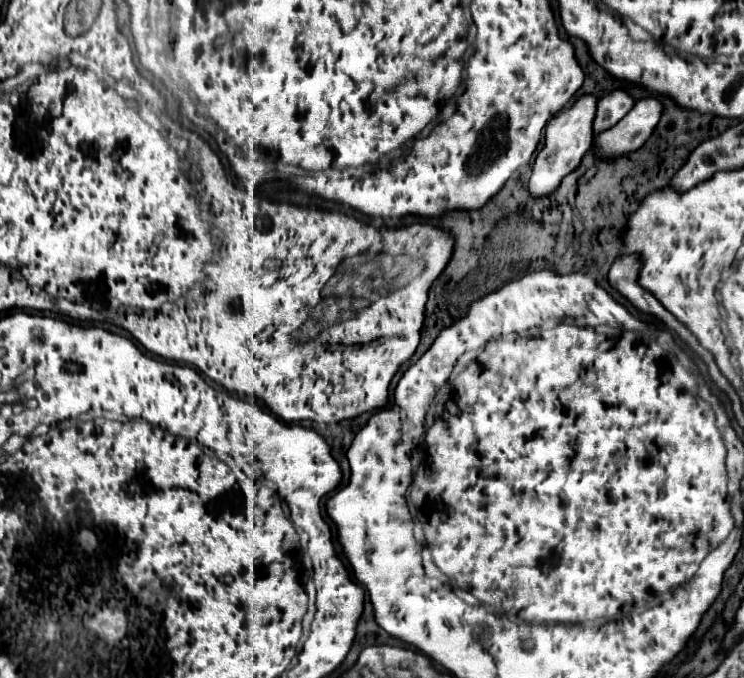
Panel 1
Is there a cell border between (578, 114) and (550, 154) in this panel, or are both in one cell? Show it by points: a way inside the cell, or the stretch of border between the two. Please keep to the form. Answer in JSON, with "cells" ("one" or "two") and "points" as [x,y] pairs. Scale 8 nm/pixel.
{"cells":"one","points":[[560,132]]}

